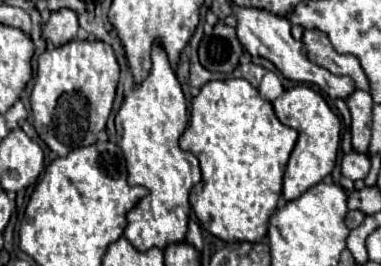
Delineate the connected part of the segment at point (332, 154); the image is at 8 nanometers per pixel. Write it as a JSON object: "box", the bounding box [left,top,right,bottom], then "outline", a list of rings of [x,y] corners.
{"box":[272,84,340,200],"outline":[[[304,84],[286,90],[282,96],[278,96],[272,102],[272,106],[282,124],[298,130],[298,140],[290,154],[284,174],[284,188],[282,188],[284,198],[294,200],[302,196],[308,188],[322,182],[332,172],[340,148],[340,118],[332,112],[328,102],[316,90]]]}

